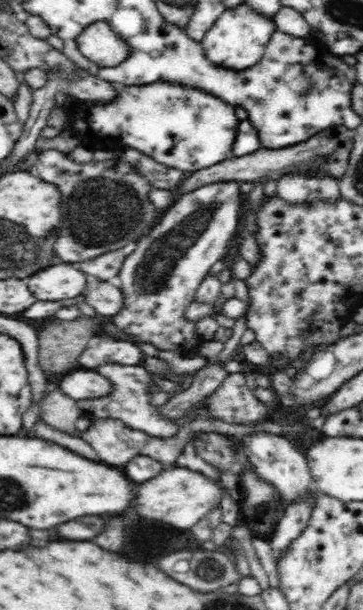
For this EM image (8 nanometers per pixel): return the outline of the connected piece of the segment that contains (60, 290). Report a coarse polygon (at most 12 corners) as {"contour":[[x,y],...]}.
{"contour":[[62,262],[27,279],[39,301],[83,294],[89,275]]}

